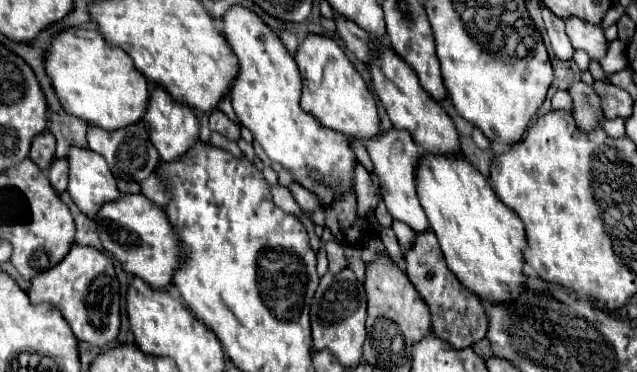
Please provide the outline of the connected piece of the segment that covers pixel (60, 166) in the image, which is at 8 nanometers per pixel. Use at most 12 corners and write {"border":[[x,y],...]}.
{"border":[[54,159],[48,181],[62,193],[68,183],[68,161]]}

